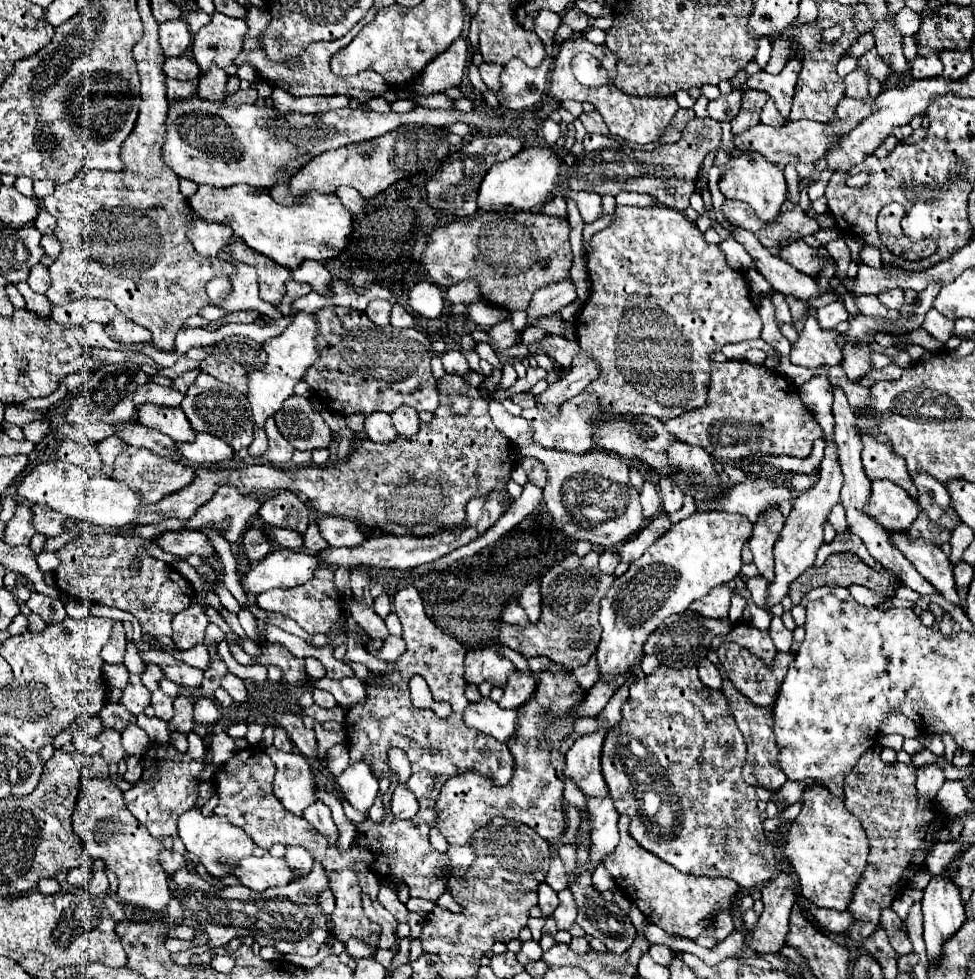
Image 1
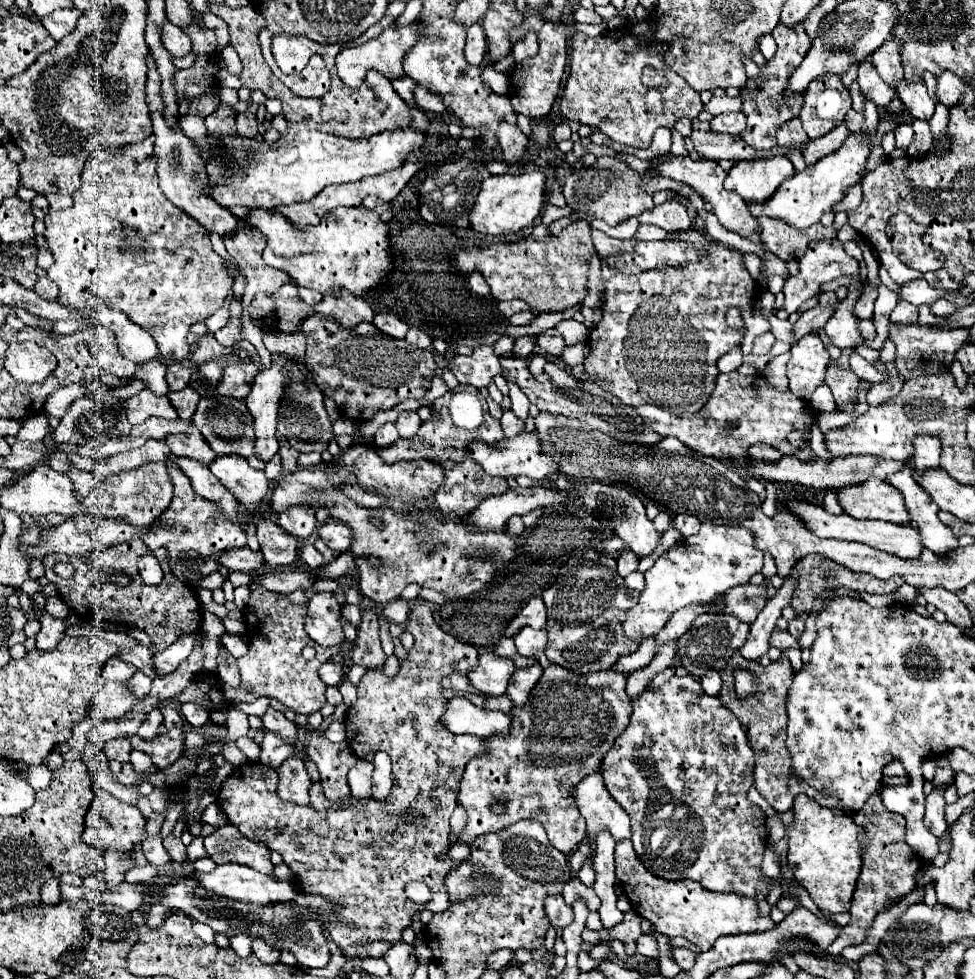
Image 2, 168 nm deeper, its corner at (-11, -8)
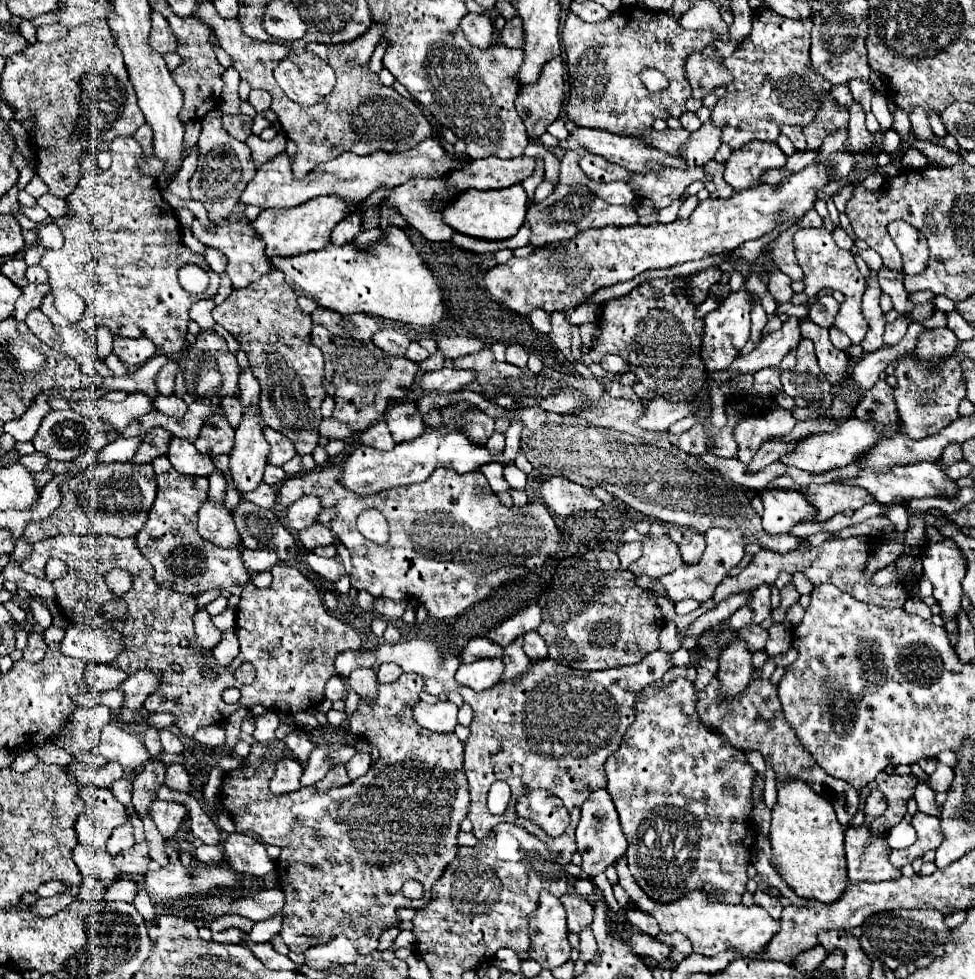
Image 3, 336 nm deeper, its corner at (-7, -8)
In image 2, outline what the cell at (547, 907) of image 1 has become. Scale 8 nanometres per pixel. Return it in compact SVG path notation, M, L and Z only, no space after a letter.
M561 894L549 896L545 900L545 912L555 928L565 928L569 922L573 922L573 908L569 904L565 904Z

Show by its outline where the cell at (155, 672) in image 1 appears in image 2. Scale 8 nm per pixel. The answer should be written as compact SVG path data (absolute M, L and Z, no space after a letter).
M137 672L137 674L129 680L129 684L131 684L131 690L137 694L137 698L143 698L143 696L149 692L147 684L151 684L151 680L149 680L143 672Z

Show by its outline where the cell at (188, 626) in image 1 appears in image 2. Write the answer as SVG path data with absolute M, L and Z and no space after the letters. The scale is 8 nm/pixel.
M181 634L179 640L175 644L171 644L169 648L165 648L163 652L157 652L155 654L155 666L159 670L159 674L169 674L173 672L183 660L189 658L189 654L193 652L193 648L199 644L201 636L199 634Z

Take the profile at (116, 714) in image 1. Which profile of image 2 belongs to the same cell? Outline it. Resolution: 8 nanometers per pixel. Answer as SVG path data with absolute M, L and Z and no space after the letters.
M187 724L181 728L171 728L167 734L151 740L143 740L139 736L127 736L127 740L131 742L133 748L151 754L153 764L163 770L181 758L185 750L185 730L187 730Z

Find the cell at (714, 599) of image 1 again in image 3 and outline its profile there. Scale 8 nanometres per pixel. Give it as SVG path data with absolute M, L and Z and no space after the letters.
M761 584L753 598L749 600L749 606L753 606L753 622L761 624L771 614L771 590L769 584Z

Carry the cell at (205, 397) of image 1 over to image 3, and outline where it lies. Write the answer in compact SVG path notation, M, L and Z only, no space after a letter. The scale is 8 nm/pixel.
M213 414L209 422L203 426L199 438L195 440L195 448L201 454L227 454L233 448L233 428L229 426L225 414Z

